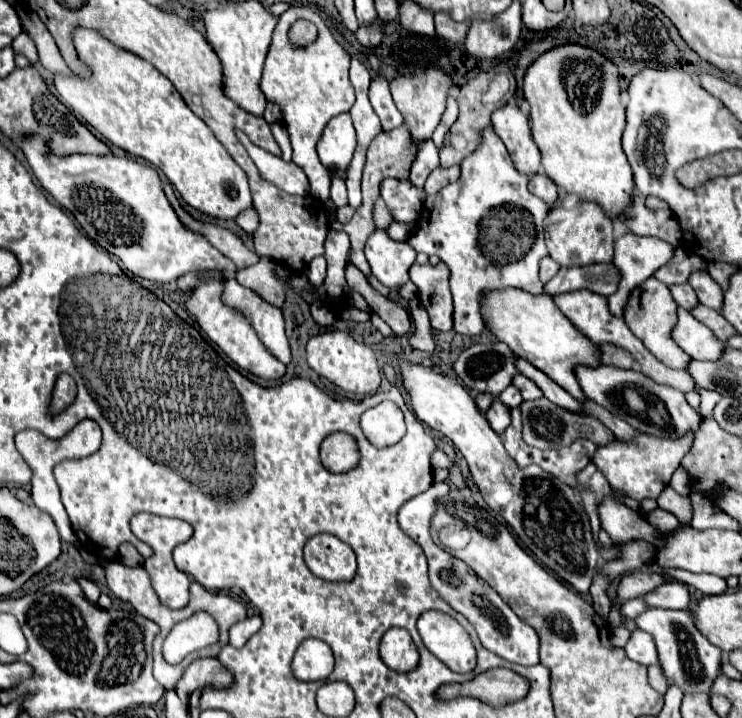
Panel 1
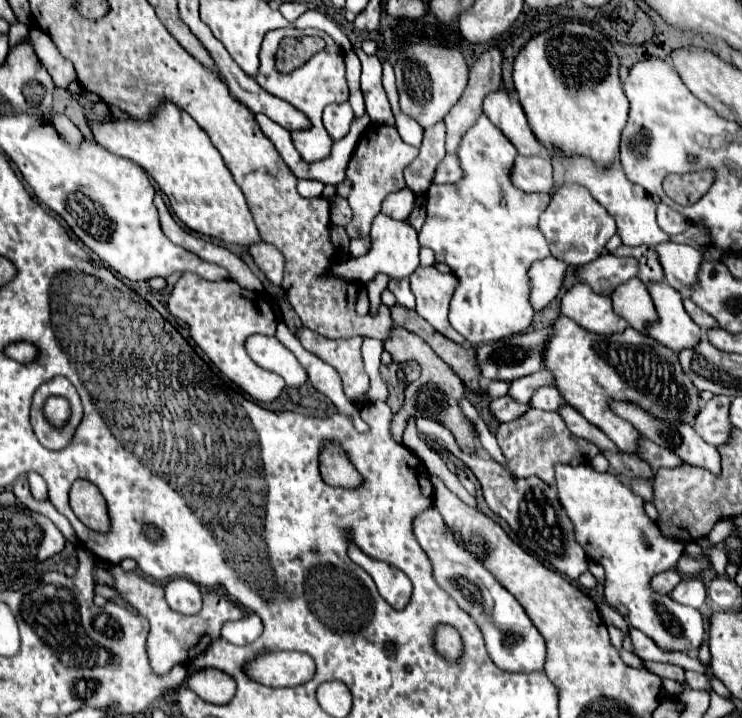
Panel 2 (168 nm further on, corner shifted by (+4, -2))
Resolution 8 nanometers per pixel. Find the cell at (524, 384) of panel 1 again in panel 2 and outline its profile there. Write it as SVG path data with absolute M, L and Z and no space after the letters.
M541 386L531 396L531 406L541 410L557 410L561 404L565 404L565 400L559 396L555 386Z

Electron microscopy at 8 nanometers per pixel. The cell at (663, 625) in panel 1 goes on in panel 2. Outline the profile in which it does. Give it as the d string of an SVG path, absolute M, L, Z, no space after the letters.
M561 464L555 474L559 500L575 524L575 534L587 556L605 568L605 600L611 606L623 602L629 608L633 628L647 634L659 648L667 652L683 652L695 656L707 640L699 610L673 602L669 596L651 592L651 576L675 568L687 542L665 538L659 526L645 514L643 500L625 484L619 484L611 472L599 474L589 464Z

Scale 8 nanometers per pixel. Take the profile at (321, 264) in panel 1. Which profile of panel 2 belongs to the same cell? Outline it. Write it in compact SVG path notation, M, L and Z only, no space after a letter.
M379 214L373 220L373 226L371 226L371 248L369 248L369 252L365 256L359 256L359 258L349 258L349 260L333 262L331 268L329 268L329 275L344 278L346 281L355 284L369 282L377 274L387 274L389 278L403 280L417 266L419 266L417 232L409 224L405 224L405 220L391 220L389 216Z

